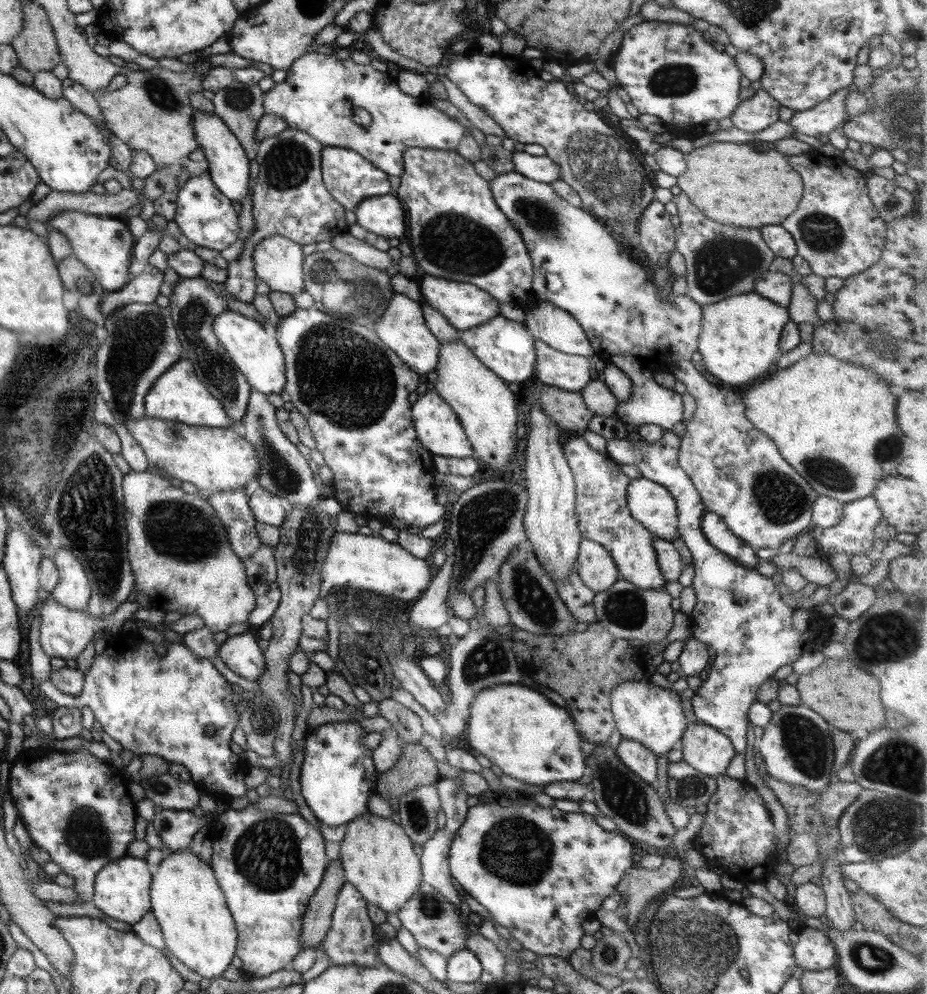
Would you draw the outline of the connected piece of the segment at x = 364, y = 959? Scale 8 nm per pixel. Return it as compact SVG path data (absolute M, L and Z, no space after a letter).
M350 883L341 887L337 903L333 912L332 922L324 941L324 952L329 956L330 965L358 965L374 966L380 962L377 958L377 946L382 939L376 939L374 929L377 927L372 923L368 915L367 900L360 891Z

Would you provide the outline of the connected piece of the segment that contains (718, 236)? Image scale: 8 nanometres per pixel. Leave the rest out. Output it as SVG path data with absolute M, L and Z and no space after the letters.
M684 193L671 198L678 209L680 226L675 228L675 249L684 257L688 290L702 306L746 292L755 292L756 279L770 270L775 254L759 230L722 226L708 220Z

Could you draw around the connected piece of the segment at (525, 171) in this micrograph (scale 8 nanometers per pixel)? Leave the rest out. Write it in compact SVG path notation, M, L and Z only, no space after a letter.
M514 151L514 172L535 182L550 185L561 180L560 167L549 156L532 156L526 151Z

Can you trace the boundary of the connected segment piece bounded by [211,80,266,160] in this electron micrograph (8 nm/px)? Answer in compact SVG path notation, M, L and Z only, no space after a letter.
M234 80L218 90L211 101L214 113L235 134L249 160L256 156L254 133L260 118L265 115L263 92L257 84Z

